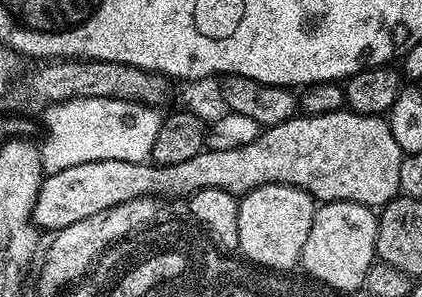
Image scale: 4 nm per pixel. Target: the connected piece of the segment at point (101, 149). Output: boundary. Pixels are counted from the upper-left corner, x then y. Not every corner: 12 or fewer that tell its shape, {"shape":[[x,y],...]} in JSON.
{"shape":[[126,99],[43,112],[45,172],[145,162],[158,117]]}

